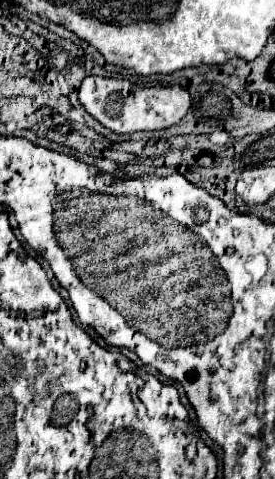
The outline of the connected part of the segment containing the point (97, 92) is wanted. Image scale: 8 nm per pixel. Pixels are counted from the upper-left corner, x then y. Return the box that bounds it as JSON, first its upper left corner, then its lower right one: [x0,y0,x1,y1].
[79,76,191,134]

